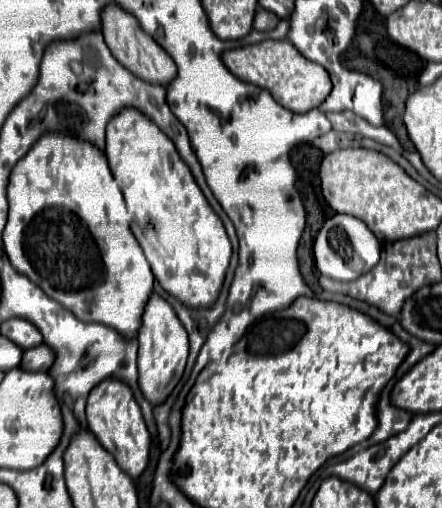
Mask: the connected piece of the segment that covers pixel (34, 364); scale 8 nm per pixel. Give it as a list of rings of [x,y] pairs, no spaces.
[[[37,345],[33,349],[23,351],[23,359],[19,367],[27,371],[47,371],[53,365],[53,359],[55,355],[47,345]]]

